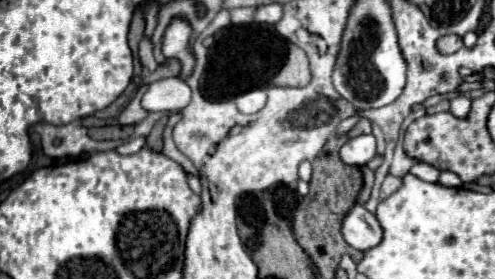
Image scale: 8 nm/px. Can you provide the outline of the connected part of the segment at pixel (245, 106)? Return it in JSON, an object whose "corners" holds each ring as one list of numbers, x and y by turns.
{"corners":[[252,89,248,93,242,93,236,97,236,105,242,113,256,113,266,105,266,91,264,89]]}

